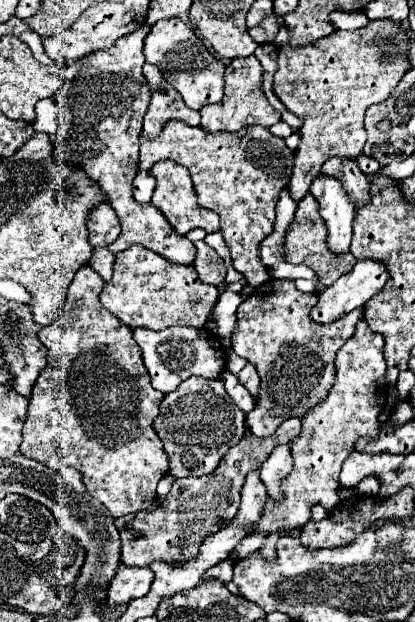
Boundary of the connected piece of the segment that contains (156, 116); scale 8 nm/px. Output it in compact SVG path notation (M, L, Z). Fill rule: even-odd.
M144 63L144 75L152 89L152 101L150 101L148 113L144 115L144 129L142 129L144 131L142 135L146 139L156 139L164 129L164 125L172 119L184 121L186 125L192 125L192 127L200 125L200 113L184 105L178 91L174 91L174 87L162 77L158 67Z

